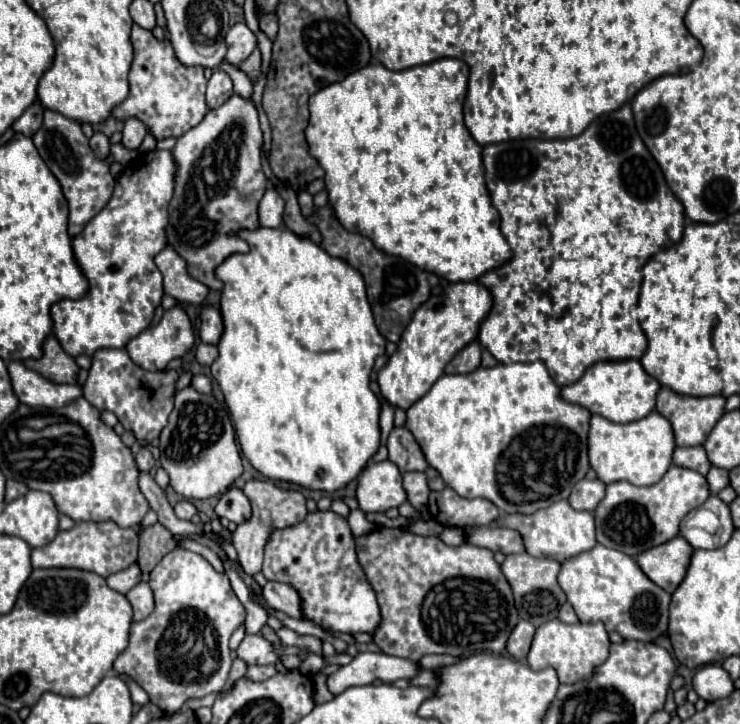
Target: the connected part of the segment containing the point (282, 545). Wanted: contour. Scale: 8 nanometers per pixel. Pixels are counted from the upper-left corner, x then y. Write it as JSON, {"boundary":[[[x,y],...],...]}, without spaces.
{"boundary":[[[312,511],[304,521],[276,529],[264,549],[262,573],[270,581],[292,585],[300,595],[302,619],[326,633],[374,633],[380,623],[376,593],[358,563],[348,521],[334,511]]]}

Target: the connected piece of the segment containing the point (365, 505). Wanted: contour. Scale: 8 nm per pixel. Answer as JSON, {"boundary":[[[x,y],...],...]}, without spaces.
{"boundary":[[[392,461],[370,463],[358,477],[356,501],[364,513],[388,511],[406,501],[402,475]]]}

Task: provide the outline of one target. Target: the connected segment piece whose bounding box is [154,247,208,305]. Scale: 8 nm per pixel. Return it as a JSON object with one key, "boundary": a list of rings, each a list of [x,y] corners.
{"boundary":[[[164,247],[156,255],[154,261],[164,277],[164,293],[166,295],[174,297],[180,303],[202,305],[204,297],[208,295],[208,287],[188,275],[186,261],[180,255],[176,255],[172,247]]]}

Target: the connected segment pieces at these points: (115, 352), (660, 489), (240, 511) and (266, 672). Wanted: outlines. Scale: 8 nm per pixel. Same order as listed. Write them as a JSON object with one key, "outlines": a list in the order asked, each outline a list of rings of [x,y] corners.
{"outlines":[[[[100,349],[92,357],[88,381],[84,385],[84,397],[100,411],[116,413],[124,429],[134,429],[136,439],[154,441],[168,423],[168,415],[174,407],[174,383],[176,371],[150,373],[132,363],[126,349]]],[[[670,465],[666,475],[650,487],[628,485],[628,481],[610,483],[606,485],[606,495],[600,501],[600,507],[594,511],[596,541],[604,547],[612,547],[630,557],[636,557],[642,551],[676,537],[682,517],[700,507],[708,495],[710,491],[706,477],[678,465]]],[[[230,487],[218,497],[218,503],[214,507],[218,517],[226,517],[232,523],[242,523],[250,517],[250,501],[238,487]]],[[[252,665],[252,667],[248,667],[248,671],[246,671],[246,677],[252,679],[252,681],[264,681],[264,679],[270,679],[272,675],[276,675],[276,667],[274,667],[274,665],[266,665],[266,667]]]]}

